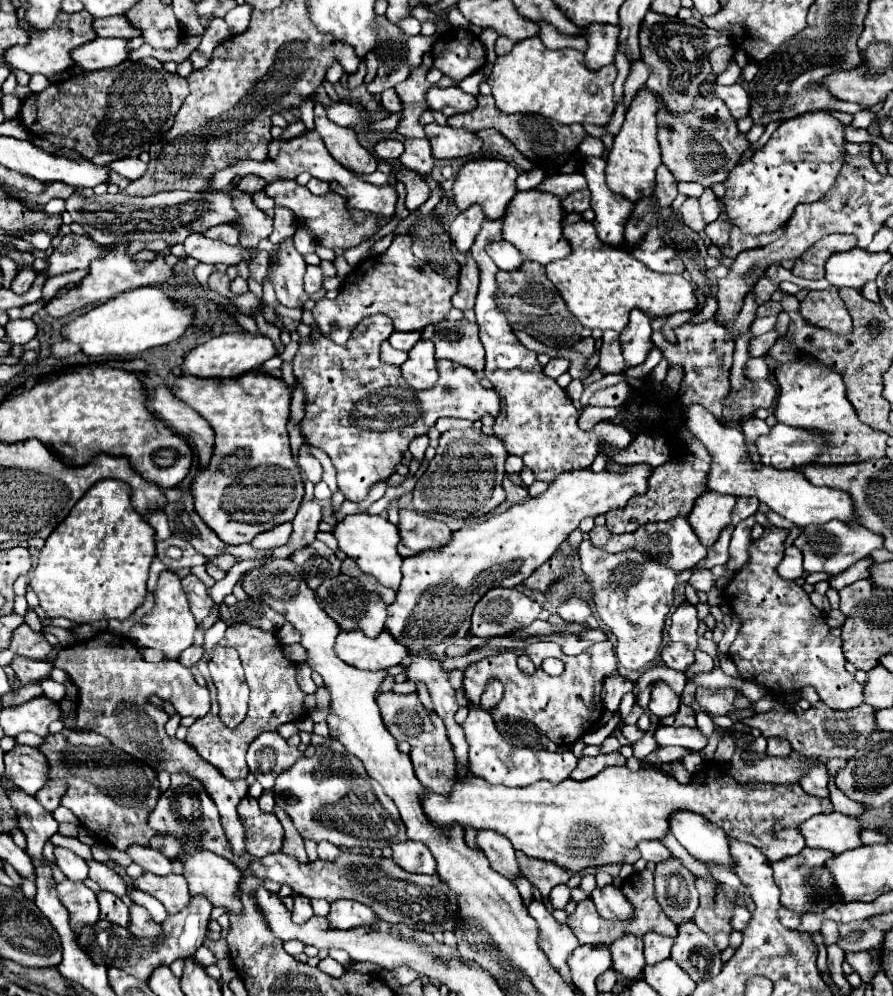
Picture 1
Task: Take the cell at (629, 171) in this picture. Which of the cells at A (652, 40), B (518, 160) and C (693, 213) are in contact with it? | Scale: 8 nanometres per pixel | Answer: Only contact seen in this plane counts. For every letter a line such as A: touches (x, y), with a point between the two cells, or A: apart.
A: touches (653, 91)
B: apart
C: apart

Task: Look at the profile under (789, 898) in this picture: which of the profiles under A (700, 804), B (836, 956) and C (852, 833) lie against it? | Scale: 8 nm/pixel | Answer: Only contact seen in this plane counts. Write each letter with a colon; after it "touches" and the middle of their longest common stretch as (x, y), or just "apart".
A: touches (787, 856)
B: apart
C: touches (822, 848)

